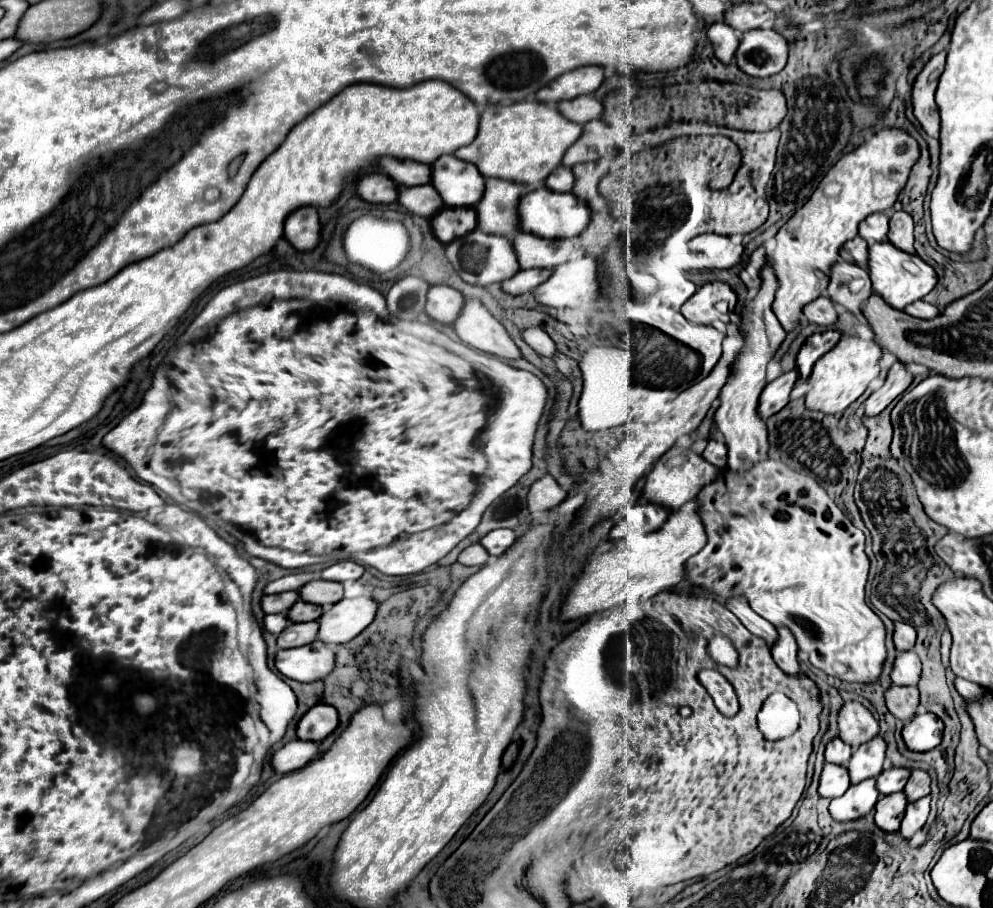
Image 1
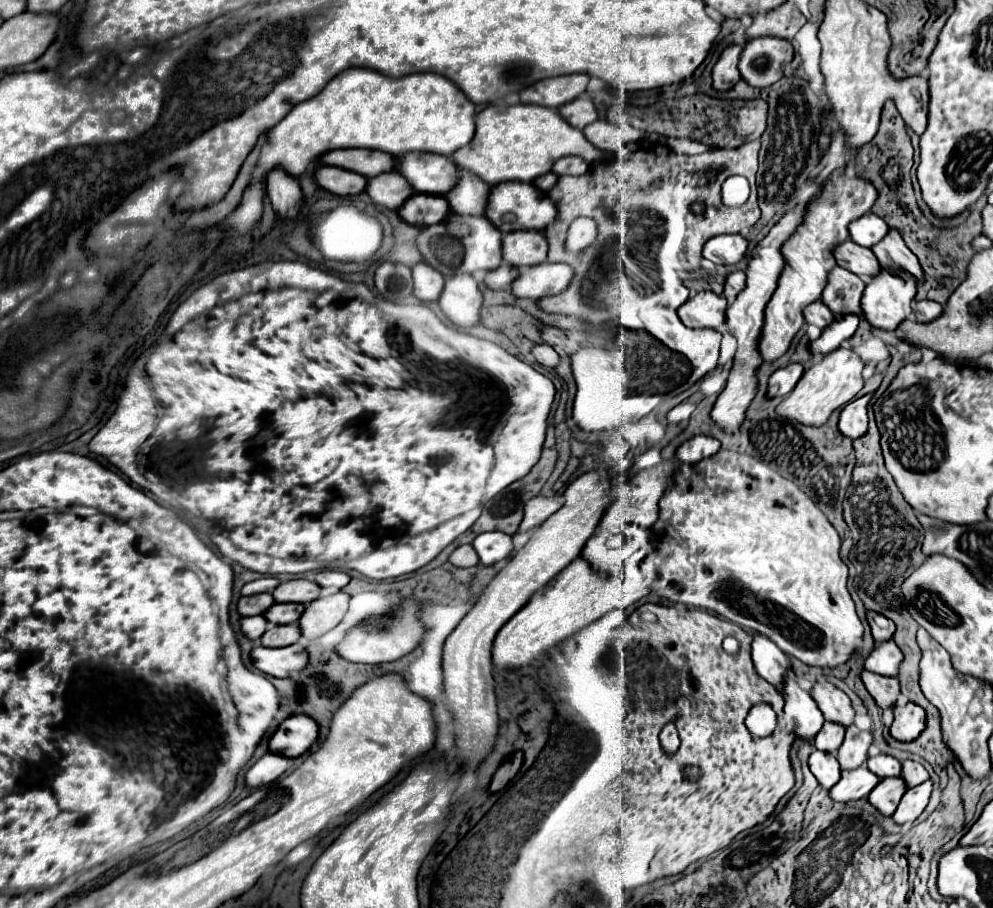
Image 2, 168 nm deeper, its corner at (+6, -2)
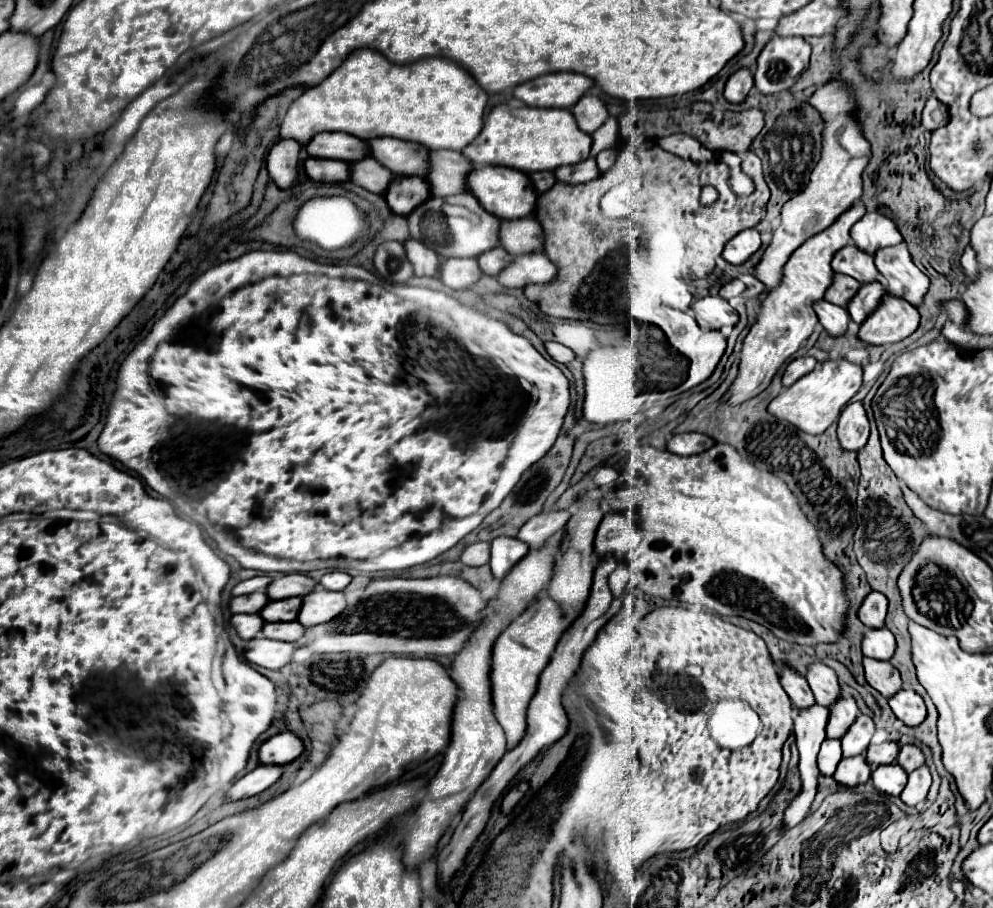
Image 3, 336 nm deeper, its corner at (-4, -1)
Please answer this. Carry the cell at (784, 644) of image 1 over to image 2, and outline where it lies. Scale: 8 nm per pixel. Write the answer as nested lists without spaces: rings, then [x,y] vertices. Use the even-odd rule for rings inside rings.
[[[793,670],[787,672],[787,680],[785,680],[785,722],[787,722],[787,730],[791,730],[795,734],[795,738],[811,742],[815,738],[815,734],[821,730],[823,726],[823,714],[817,708],[815,700],[811,700],[807,690],[801,690],[795,684],[795,674]]]

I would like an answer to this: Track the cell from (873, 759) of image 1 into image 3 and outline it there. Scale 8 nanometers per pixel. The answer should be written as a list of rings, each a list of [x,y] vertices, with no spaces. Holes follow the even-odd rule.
[[[859,715],[857,721],[849,727],[849,733],[845,733],[845,737],[841,737],[841,745],[843,745],[843,757],[855,757],[855,755],[863,755],[869,747],[869,741],[875,733],[875,725],[871,721],[869,715]]]

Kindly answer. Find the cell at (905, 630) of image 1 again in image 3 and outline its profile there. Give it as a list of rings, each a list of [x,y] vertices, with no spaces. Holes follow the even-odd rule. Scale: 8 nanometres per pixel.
[[[871,591],[859,609],[859,619],[869,629],[881,629],[885,627],[885,615],[887,615],[887,597],[883,593]]]

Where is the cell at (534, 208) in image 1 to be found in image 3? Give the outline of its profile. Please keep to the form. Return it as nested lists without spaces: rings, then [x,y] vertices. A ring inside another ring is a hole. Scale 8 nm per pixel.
[[[497,167],[475,169],[467,179],[467,187],[479,199],[481,207],[499,219],[507,219],[507,221],[521,219],[537,211],[539,195],[533,189],[533,183],[529,181],[529,177],[517,169],[497,169]]]

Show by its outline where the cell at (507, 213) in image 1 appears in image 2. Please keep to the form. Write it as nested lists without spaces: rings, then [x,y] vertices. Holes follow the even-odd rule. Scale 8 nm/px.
[[[459,168],[459,180],[457,184],[447,192],[447,202],[451,212],[455,214],[475,214],[485,216],[487,206],[487,194],[491,186],[487,186],[481,178],[475,178],[469,170]]]

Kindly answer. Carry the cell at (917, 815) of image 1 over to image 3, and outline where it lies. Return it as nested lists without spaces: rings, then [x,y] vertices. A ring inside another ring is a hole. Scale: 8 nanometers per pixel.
[[[925,767],[909,773],[909,783],[905,787],[905,791],[901,793],[901,801],[909,807],[915,807],[919,803],[923,803],[927,799],[927,793],[929,793],[929,787],[931,787],[931,773]]]

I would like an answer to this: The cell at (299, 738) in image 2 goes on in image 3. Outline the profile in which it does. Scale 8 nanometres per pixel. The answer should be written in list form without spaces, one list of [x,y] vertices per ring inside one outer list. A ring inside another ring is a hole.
[[[283,731],[269,741],[265,741],[259,749],[259,759],[263,765],[287,765],[301,757],[305,751],[303,741],[293,731]]]

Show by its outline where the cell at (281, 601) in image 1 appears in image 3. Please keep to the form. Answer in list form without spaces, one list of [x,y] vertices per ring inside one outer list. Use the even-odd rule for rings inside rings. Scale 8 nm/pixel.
[[[265,591],[243,595],[243,597],[233,597],[231,599],[231,611],[233,613],[261,613],[261,609],[269,603],[269,597]]]

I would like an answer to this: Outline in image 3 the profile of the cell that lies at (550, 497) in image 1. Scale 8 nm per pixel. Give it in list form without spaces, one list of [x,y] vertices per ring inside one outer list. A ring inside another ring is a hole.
[[[559,509],[559,511],[549,511],[549,513],[539,513],[533,519],[529,519],[521,529],[517,539],[525,541],[531,549],[541,547],[551,535],[561,531],[565,523],[569,521],[569,511]]]

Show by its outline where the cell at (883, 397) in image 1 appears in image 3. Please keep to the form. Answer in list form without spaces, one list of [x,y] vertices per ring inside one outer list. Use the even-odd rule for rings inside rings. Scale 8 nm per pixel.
[[[849,403],[839,419],[837,427],[839,443],[847,451],[859,451],[869,439],[869,419],[863,403]]]

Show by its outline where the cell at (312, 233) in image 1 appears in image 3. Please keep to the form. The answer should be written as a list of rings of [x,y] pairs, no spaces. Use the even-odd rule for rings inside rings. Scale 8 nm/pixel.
[[[279,141],[273,145],[267,157],[267,169],[273,183],[279,189],[289,189],[297,181],[297,165],[299,165],[299,151],[301,145],[297,141]]]

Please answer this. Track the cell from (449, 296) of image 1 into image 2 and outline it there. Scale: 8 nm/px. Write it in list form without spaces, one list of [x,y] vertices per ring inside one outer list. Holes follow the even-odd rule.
[[[417,262],[413,268],[413,282],[415,282],[415,290],[413,294],[421,300],[421,302],[435,302],[439,300],[439,294],[443,290],[445,278],[427,262]]]

